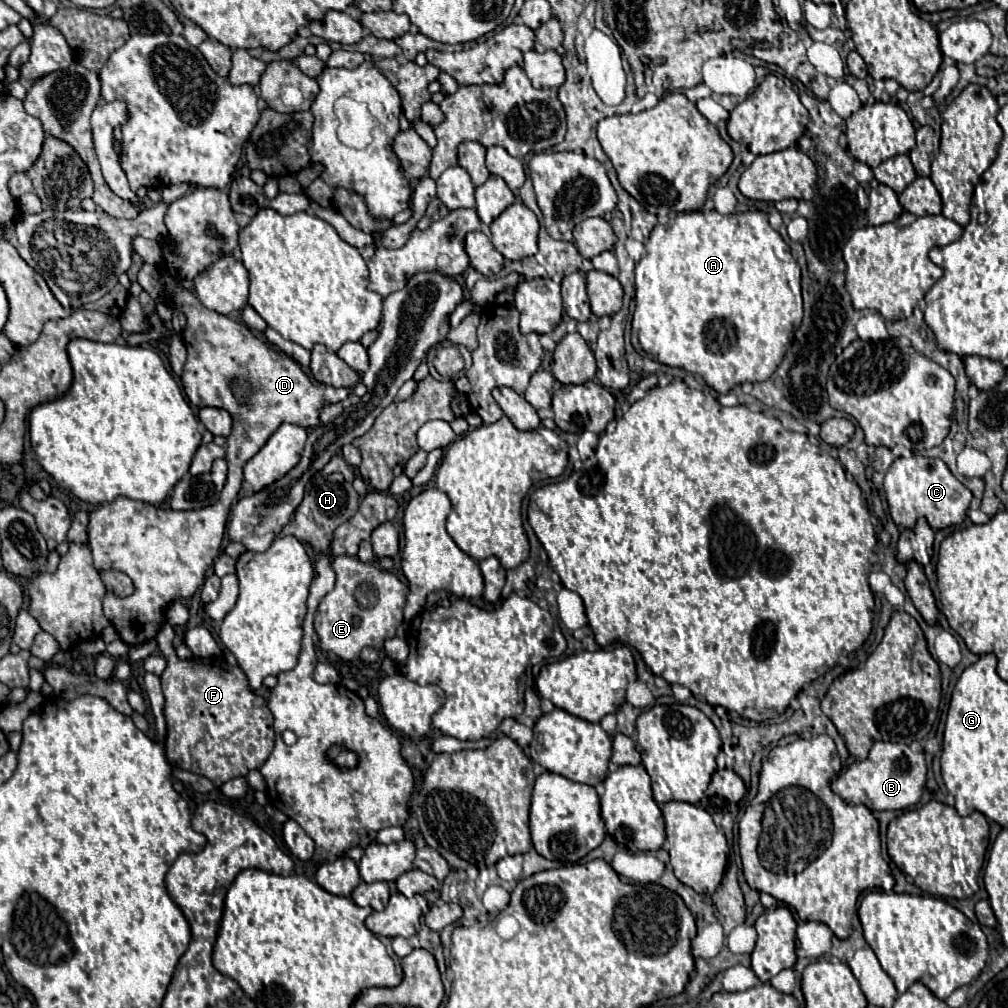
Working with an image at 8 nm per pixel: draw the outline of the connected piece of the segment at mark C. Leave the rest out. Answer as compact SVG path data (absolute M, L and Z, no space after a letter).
M908 456L896 458L886 472L884 492L890 508L890 516L898 526L912 528L920 516L928 520L934 530L962 524L972 500L972 492L952 476L948 466L940 458Z

